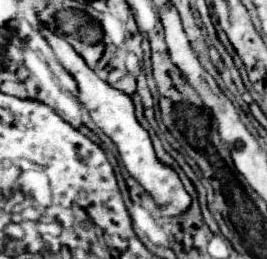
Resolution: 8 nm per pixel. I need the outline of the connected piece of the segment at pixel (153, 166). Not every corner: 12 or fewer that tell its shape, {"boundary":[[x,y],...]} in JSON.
{"boundary":[[41,27],[79,85],[93,123],[159,207],[191,205],[177,173],[157,161],[133,101],[63,37]]}

